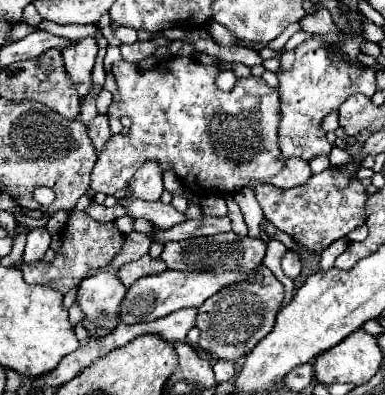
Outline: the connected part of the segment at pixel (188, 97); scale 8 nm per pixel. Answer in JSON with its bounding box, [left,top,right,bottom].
[90,57,312,195]

